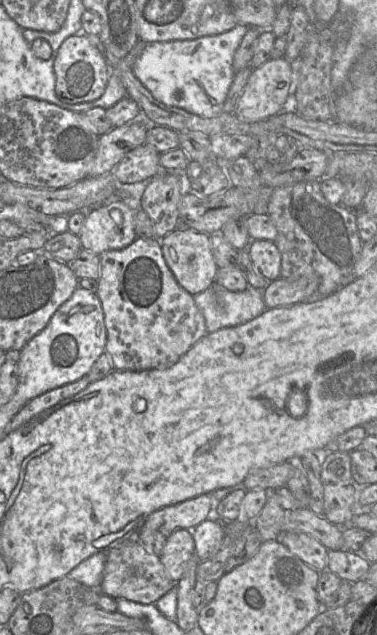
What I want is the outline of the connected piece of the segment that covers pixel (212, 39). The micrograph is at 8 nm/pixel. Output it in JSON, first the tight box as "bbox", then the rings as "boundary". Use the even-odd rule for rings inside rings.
{"bbox":[132,24,249,118],"boundary":[[[237,24],[216,35],[189,40],[150,42],[135,61],[132,71],[154,98],[168,106],[213,118],[223,112],[223,105],[235,77],[234,53],[249,27]]]}

